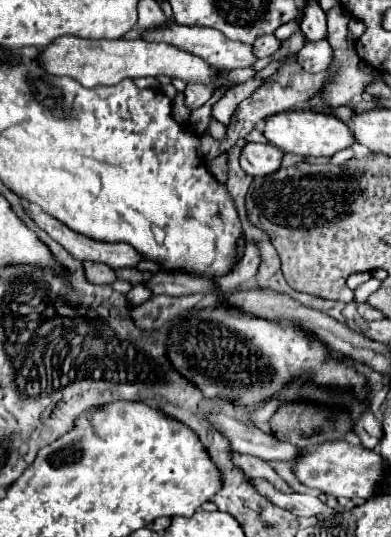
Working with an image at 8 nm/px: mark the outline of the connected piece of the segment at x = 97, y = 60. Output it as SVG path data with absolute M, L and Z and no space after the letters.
M64 35L64 39L56 39L56 43L48 45L42 51L42 65L52 75L68 75L82 83L84 87L96 85L116 85L122 79L138 79L138 77L158 77L168 75L170 79L182 79L184 83L202 83L214 85L214 93L220 89L232 89L234 85L228 81L228 71L214 69L208 61L182 51L170 43L150 43L144 39L82 39Z

